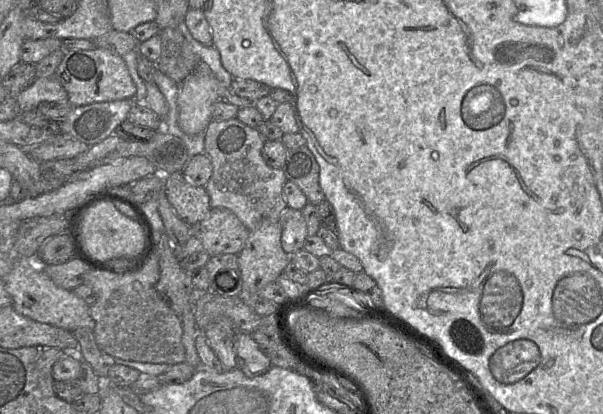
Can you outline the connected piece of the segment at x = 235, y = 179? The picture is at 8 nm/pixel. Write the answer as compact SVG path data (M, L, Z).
M237 117L225 121L212 120L206 130L204 153L212 162L212 175L204 186L211 208L232 211L250 230L262 221L280 221L287 207L283 185L287 181L282 168L273 169L262 157L264 139L256 128L242 123Z

